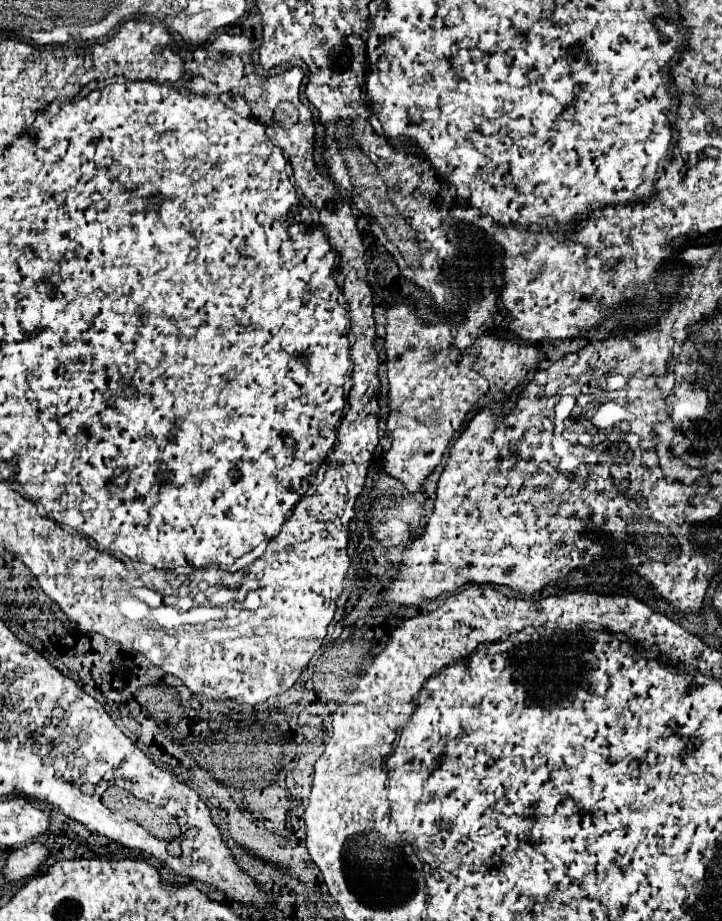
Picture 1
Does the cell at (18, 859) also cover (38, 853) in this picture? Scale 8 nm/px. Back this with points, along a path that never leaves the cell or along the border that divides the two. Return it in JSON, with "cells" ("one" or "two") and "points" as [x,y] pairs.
{"cells":"one","points":[[28,860]]}

